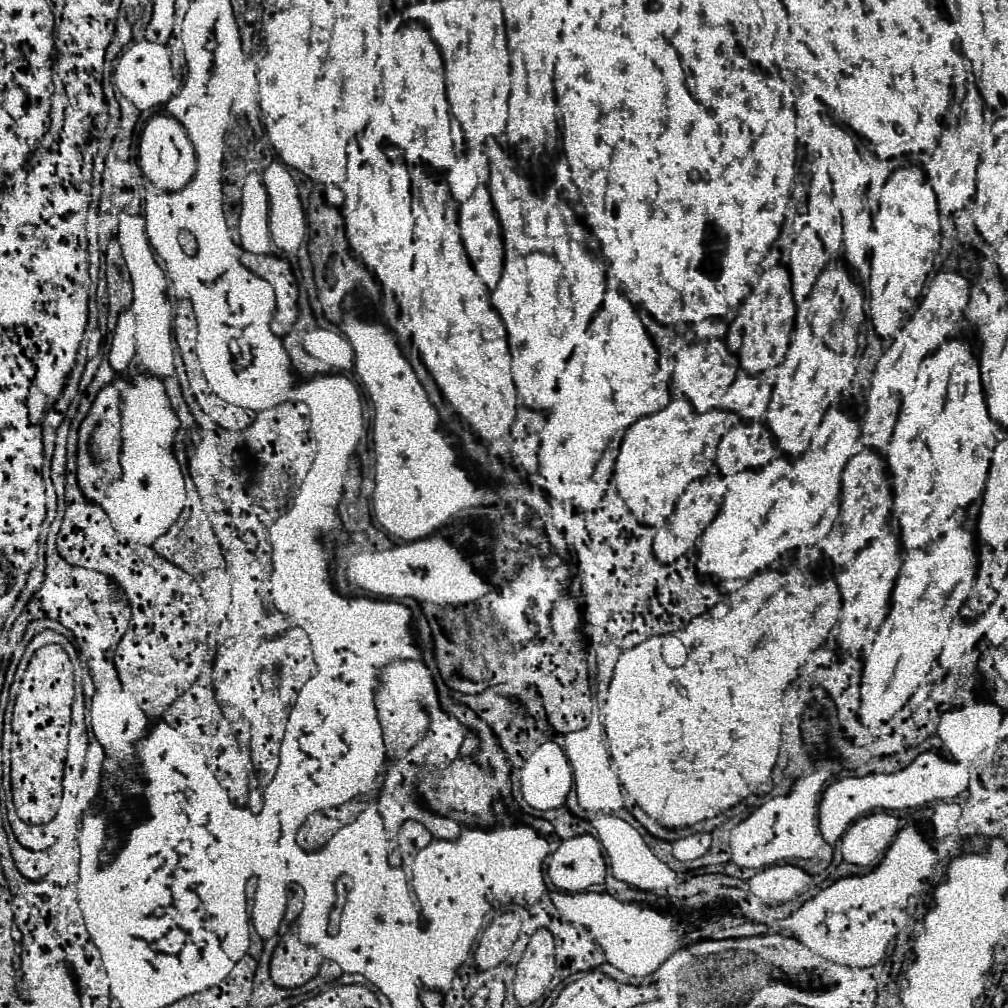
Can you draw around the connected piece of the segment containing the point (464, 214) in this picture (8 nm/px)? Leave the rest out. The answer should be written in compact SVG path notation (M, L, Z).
M480 186L466 202L460 204L460 226L462 226L464 246L472 266L476 268L476 272L480 274L480 278L488 288L496 288L502 274L502 240L500 240L496 218L490 210L490 192L484 186Z

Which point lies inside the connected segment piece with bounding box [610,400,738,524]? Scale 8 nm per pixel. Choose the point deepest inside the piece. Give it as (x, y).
(659, 456)

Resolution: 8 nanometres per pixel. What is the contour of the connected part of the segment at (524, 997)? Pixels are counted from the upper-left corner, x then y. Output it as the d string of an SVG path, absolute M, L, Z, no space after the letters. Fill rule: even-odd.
M538 930L526 948L520 962L520 976L514 982L514 998L520 1004L538 1002L544 996L548 984L556 976L554 938L548 930Z

